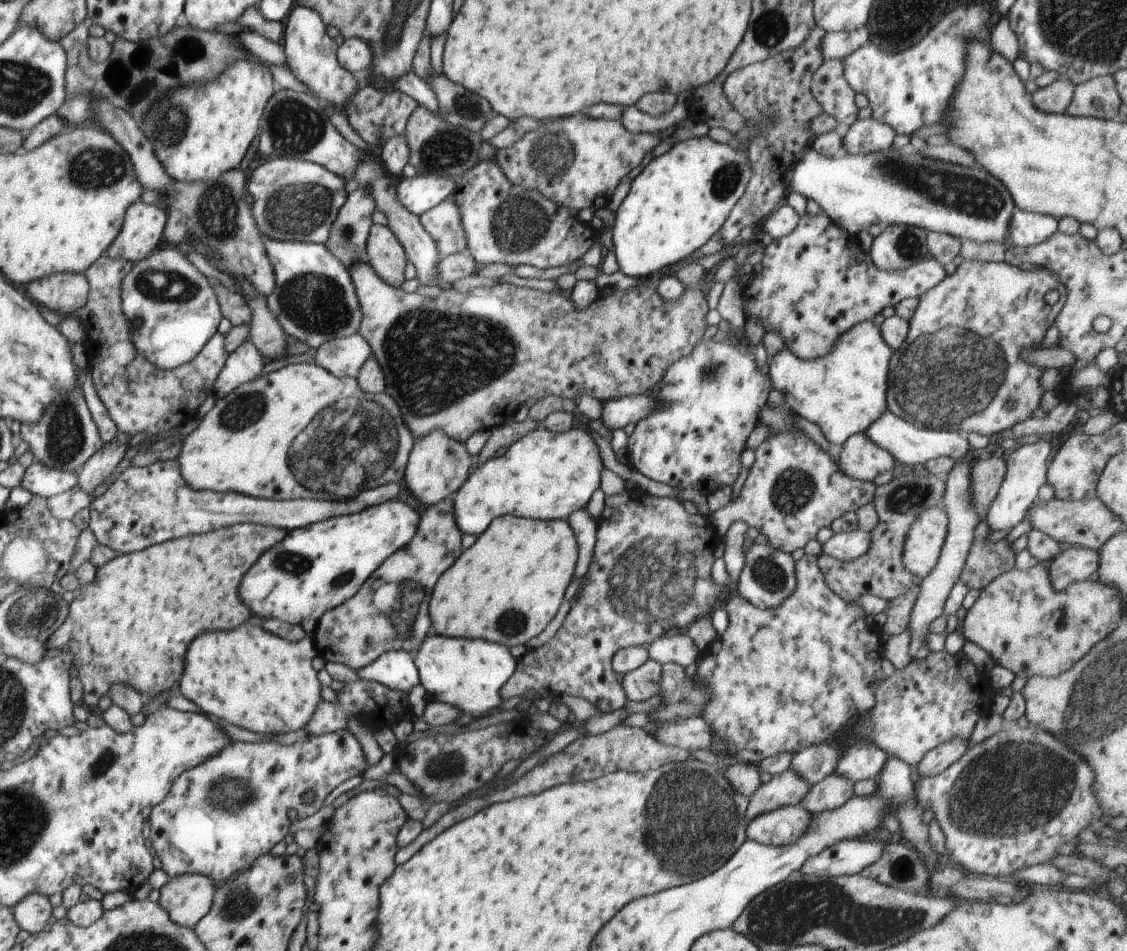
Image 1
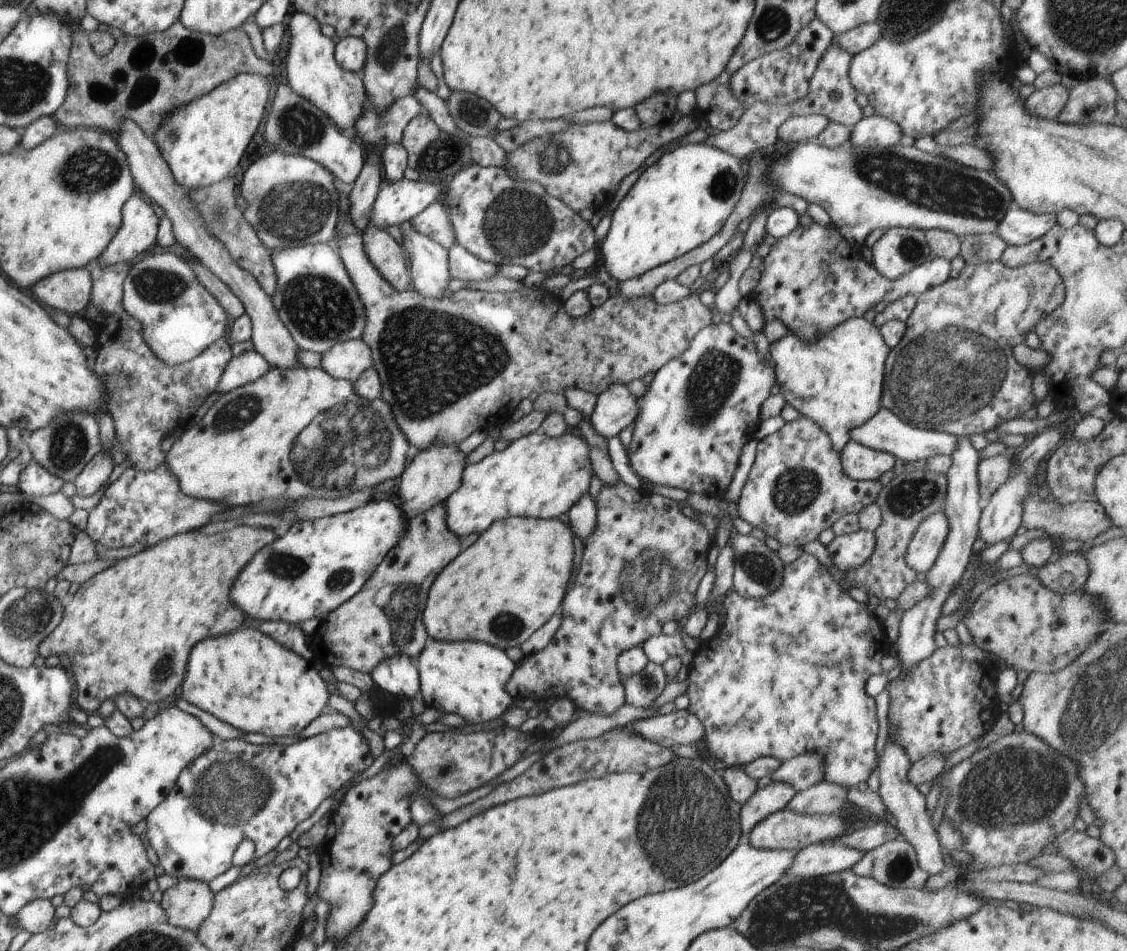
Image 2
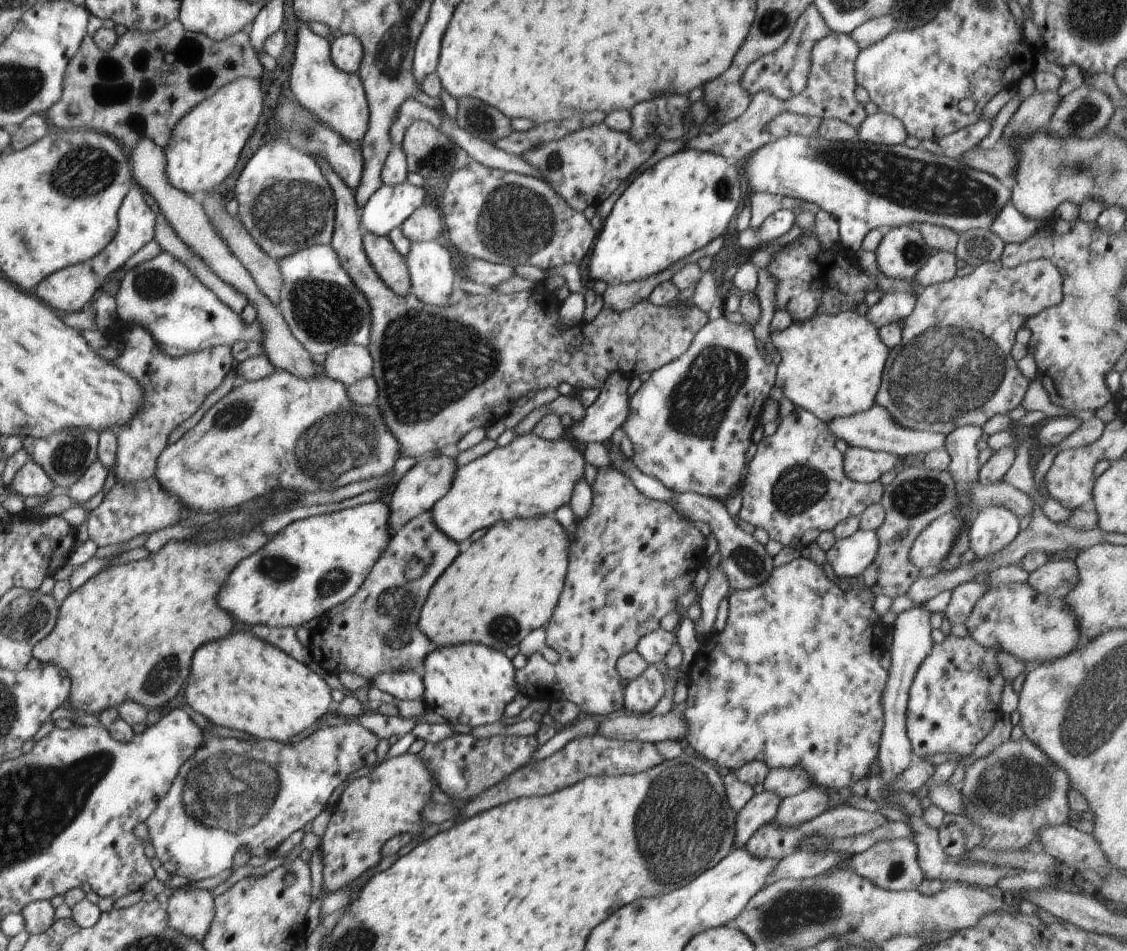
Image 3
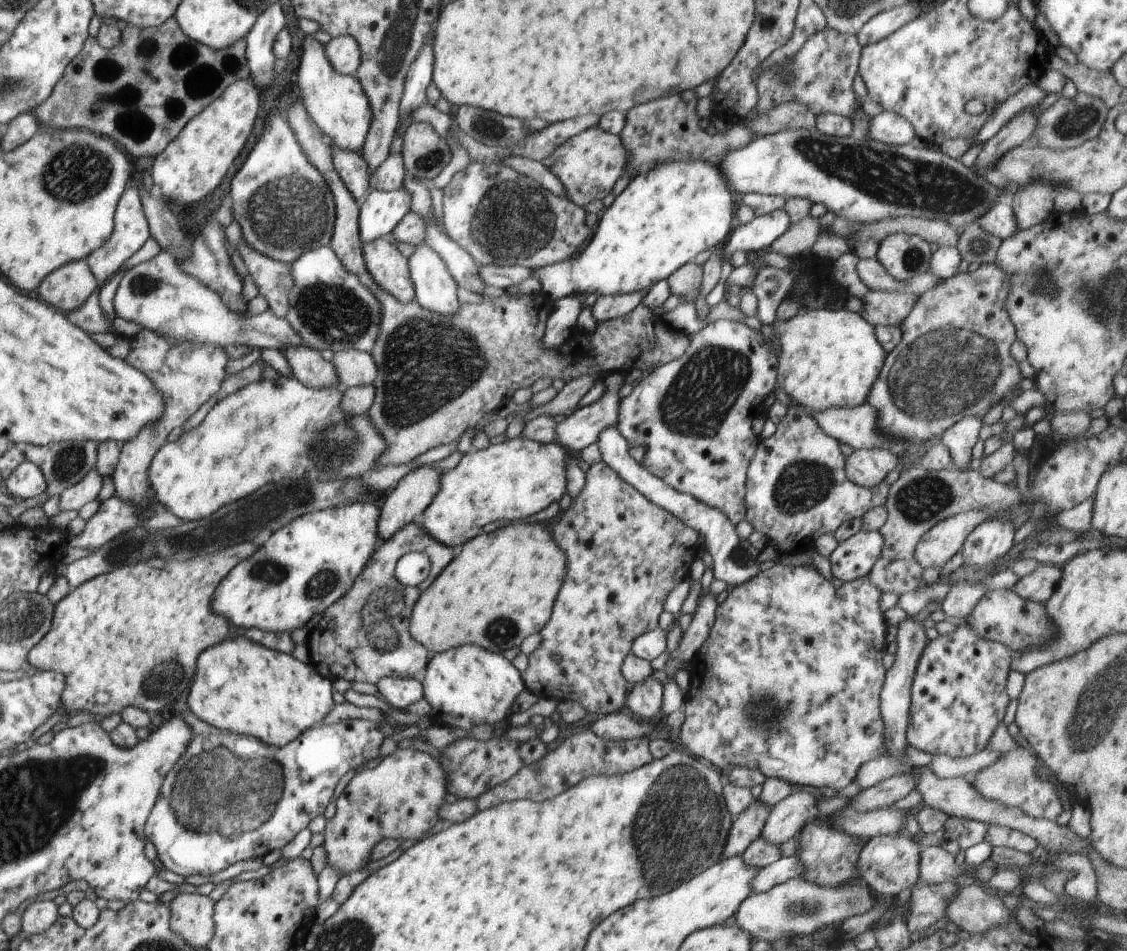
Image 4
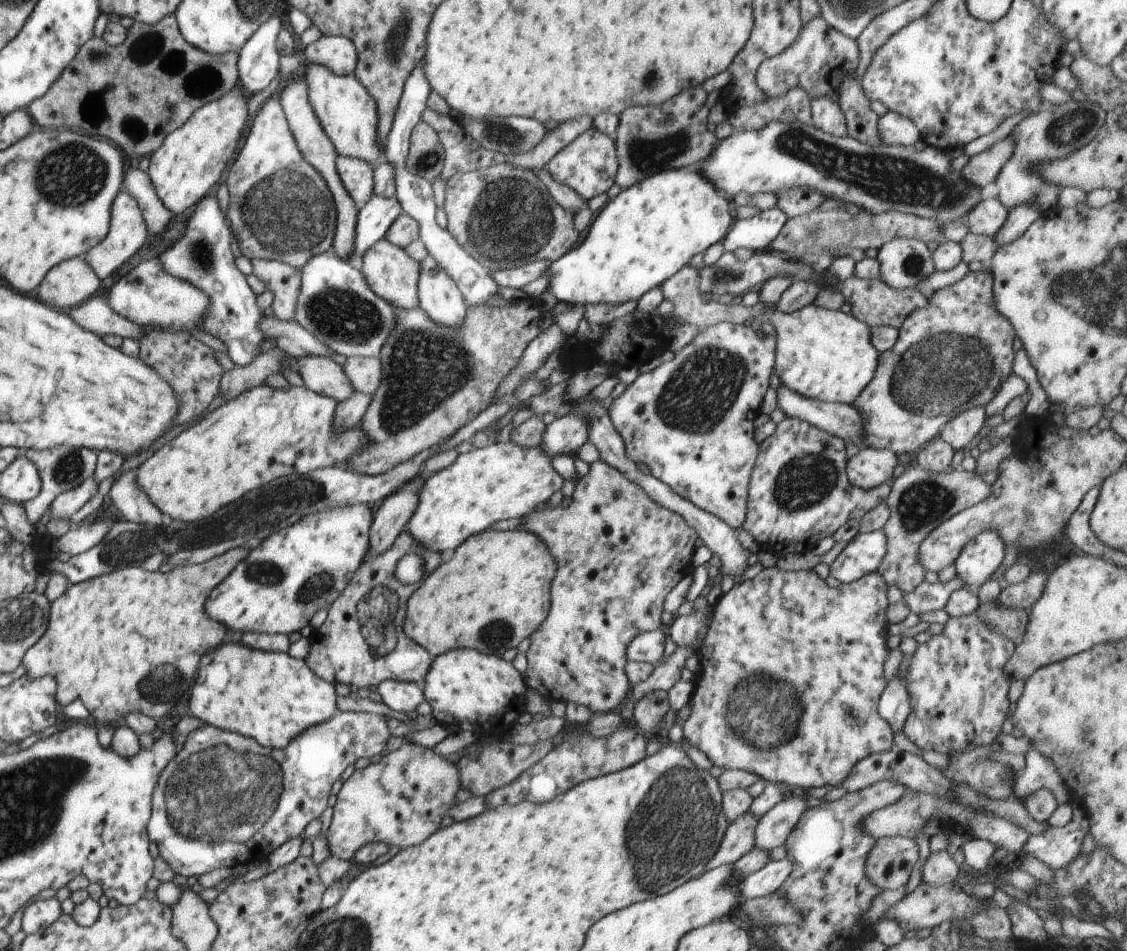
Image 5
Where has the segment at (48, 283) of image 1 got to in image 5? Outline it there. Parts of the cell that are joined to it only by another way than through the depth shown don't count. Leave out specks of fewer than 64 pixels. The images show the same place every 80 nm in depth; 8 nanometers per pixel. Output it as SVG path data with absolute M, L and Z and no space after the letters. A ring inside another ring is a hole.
M85 257L64 260L64 264L60 264L60 268L40 284L36 295L56 308L79 307L100 288L98 278Z

